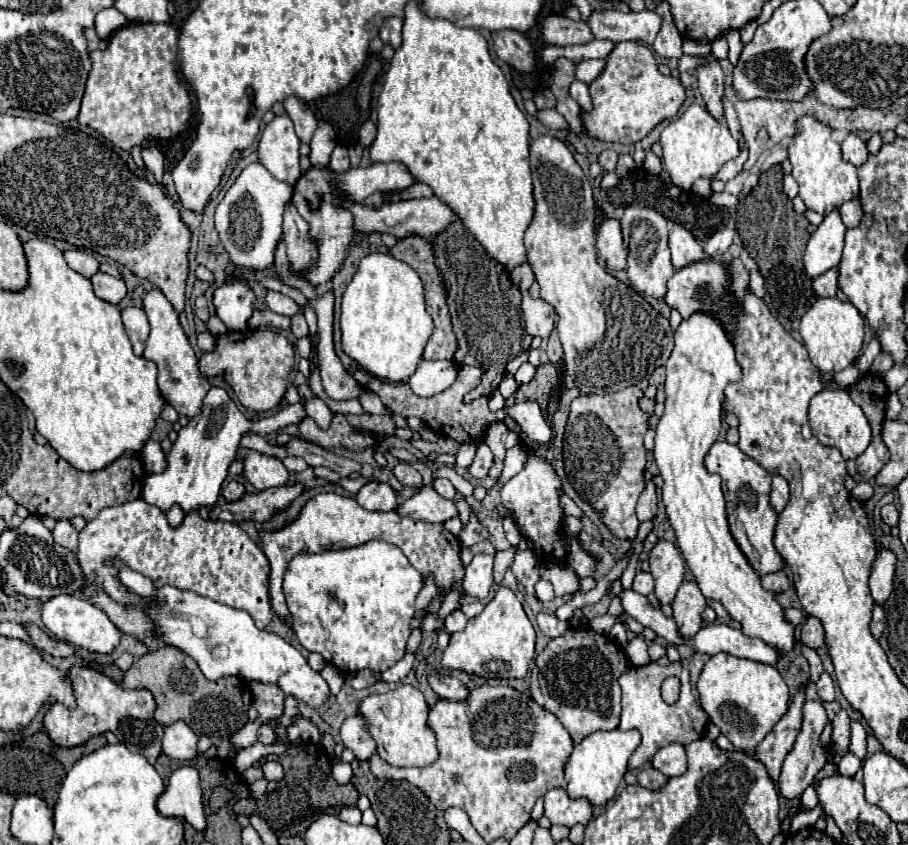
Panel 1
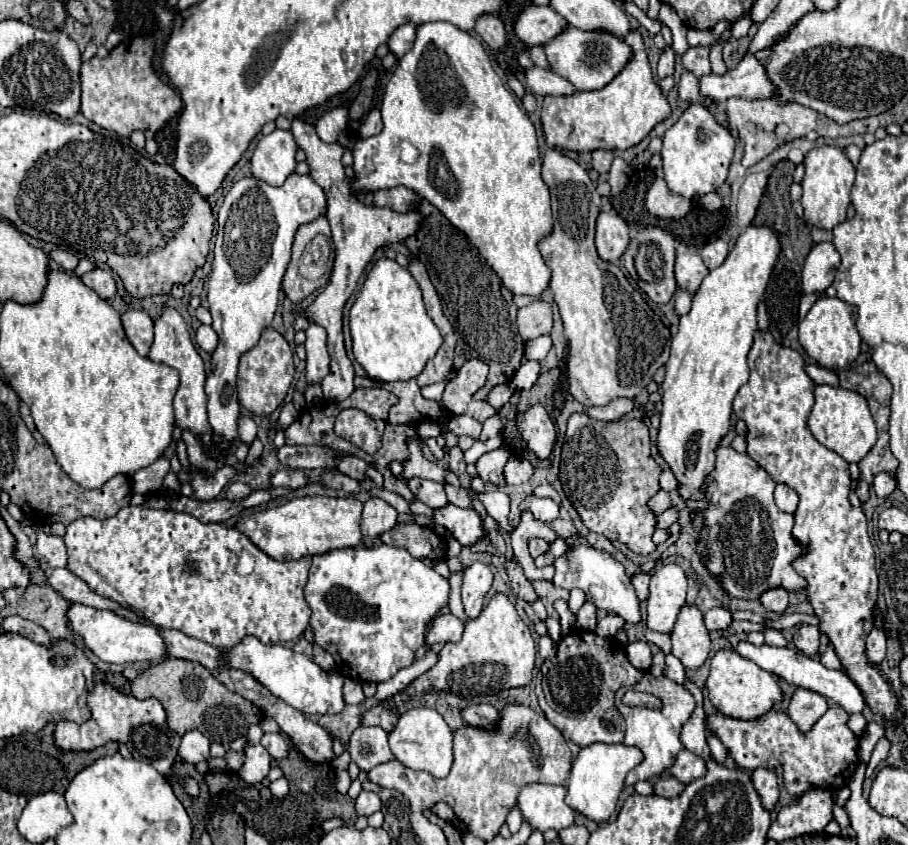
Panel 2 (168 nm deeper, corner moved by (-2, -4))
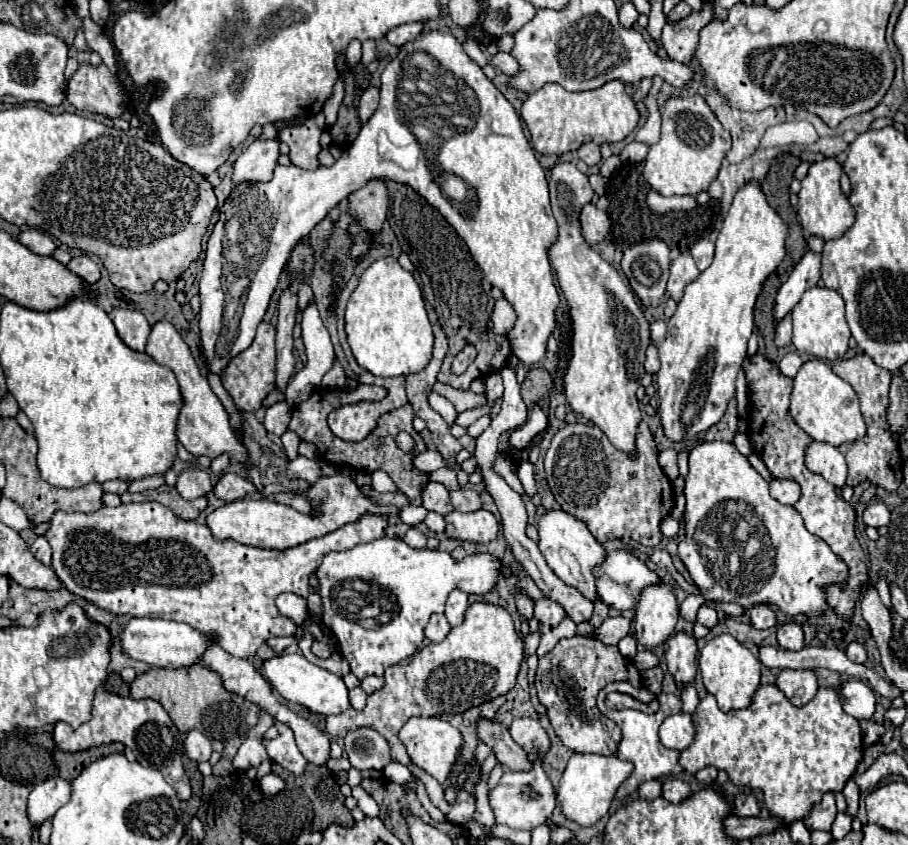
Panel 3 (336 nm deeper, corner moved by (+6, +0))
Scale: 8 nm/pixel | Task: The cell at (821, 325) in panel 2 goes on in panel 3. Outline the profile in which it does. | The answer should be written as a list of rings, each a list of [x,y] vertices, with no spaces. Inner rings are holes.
[[[819,286],[809,288],[799,300],[799,304],[793,308],[791,316],[793,316],[793,346],[797,348],[799,354],[815,356],[825,362],[835,362],[845,356],[851,332],[845,320],[845,302],[835,290]]]

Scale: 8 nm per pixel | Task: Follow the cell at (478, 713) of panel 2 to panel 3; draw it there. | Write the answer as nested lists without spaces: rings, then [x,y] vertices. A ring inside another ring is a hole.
[[[479,718],[477,734],[479,734],[479,740],[493,750],[499,764],[507,766],[509,770],[529,770],[531,768],[531,762],[527,760],[525,752],[513,742],[509,730],[497,720]]]

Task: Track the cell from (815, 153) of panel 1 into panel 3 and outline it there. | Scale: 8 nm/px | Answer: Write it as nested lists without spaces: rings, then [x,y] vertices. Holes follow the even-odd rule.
[[[823,158],[821,162],[813,162],[807,176],[801,180],[797,218],[807,234],[821,236],[823,240],[833,240],[839,238],[845,230],[849,230],[849,226],[855,222],[853,208],[839,186],[841,174],[841,164],[835,158]]]

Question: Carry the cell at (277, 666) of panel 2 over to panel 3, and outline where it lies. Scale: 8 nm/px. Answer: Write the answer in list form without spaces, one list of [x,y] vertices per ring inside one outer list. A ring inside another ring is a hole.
[[[279,654],[279,656],[271,656],[267,660],[261,660],[259,672],[285,700],[301,704],[301,706],[309,708],[311,712],[331,716],[331,714],[339,714],[351,706],[349,698],[347,698],[347,686],[343,684],[343,680],[339,676],[335,676],[333,672],[327,672],[327,670],[311,664],[303,654]]]

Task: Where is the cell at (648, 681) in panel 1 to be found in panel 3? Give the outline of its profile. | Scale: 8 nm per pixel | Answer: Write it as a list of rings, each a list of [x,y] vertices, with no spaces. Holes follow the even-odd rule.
[[[611,682],[611,684],[607,684],[607,686],[599,692],[599,696],[597,696],[597,708],[599,708],[607,718],[611,718],[611,720],[621,728],[621,732],[623,732],[623,738],[621,738],[621,742],[619,742],[617,756],[619,756],[621,760],[631,760],[631,762],[635,764],[635,770],[631,772],[631,776],[629,776],[629,778],[619,786],[619,790],[617,790],[617,798],[619,798],[619,800],[625,800],[627,796],[631,796],[631,794],[639,788],[639,784],[645,782],[645,780],[667,778],[667,776],[679,776],[679,774],[683,772],[683,768],[679,766],[679,752],[677,752],[677,750],[671,750],[671,748],[665,748],[665,746],[661,744],[661,740],[659,740],[659,726],[663,724],[663,720],[665,720],[667,716],[671,716],[671,714],[681,712],[681,698],[679,698],[677,694],[665,694],[665,692],[653,694],[653,692],[649,692],[649,690],[643,688],[643,686],[641,686],[641,688],[633,688],[629,682]],[[613,690],[615,690],[615,692],[625,692],[625,694],[629,694],[629,696],[641,700],[641,702],[651,702],[653,698],[657,698],[659,704],[661,704],[661,708],[659,708],[659,712],[655,712],[655,714],[641,714],[641,712],[637,712],[637,710],[611,710],[611,708],[605,706],[605,696],[607,696],[609,692],[613,692]]]

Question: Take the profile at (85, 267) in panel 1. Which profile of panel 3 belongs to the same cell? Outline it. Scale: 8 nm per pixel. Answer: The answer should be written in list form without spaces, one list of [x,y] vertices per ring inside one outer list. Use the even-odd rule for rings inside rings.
[[[25,230],[19,234],[19,242],[25,244],[31,252],[35,252],[37,256],[53,256],[55,252],[55,244],[49,236],[41,234],[39,230]]]

